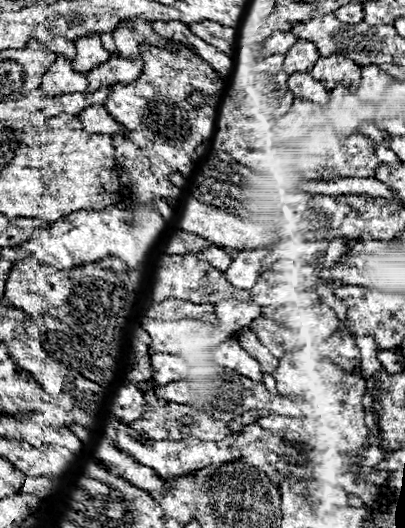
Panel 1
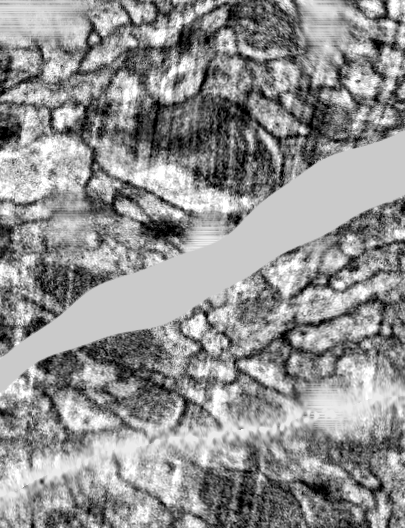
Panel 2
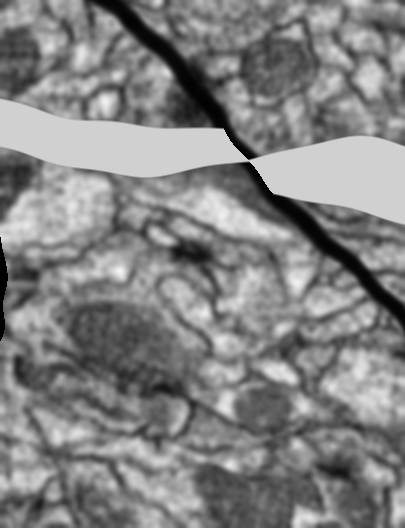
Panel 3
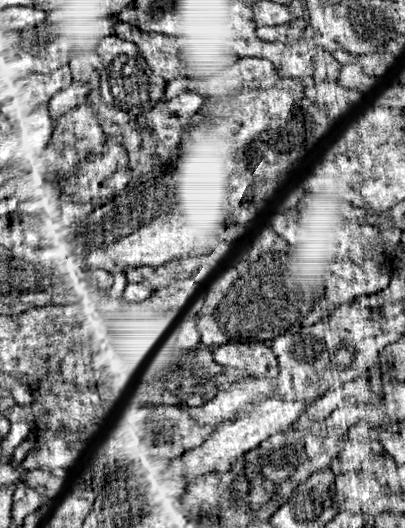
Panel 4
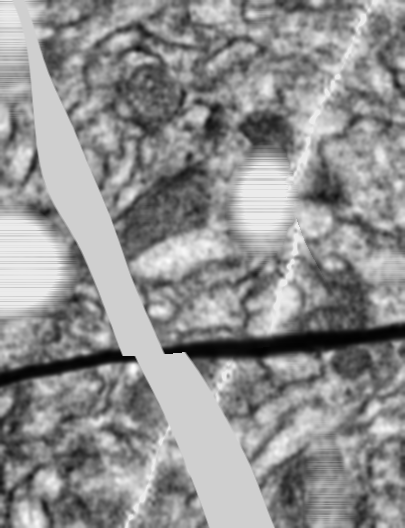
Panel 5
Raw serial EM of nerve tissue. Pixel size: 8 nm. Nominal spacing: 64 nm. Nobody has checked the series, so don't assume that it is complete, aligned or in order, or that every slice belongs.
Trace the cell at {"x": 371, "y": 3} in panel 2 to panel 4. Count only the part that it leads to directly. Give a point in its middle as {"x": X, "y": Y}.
{"x": 12, "y": 19}

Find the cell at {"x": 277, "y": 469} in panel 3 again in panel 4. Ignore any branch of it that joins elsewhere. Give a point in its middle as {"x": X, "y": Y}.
{"x": 133, "y": 506}

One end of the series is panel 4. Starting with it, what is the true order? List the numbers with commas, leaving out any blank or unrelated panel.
4, 5, 1, 3, 2

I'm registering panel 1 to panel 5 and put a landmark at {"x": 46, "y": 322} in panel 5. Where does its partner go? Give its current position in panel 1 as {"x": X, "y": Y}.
{"x": 331, "y": 295}

